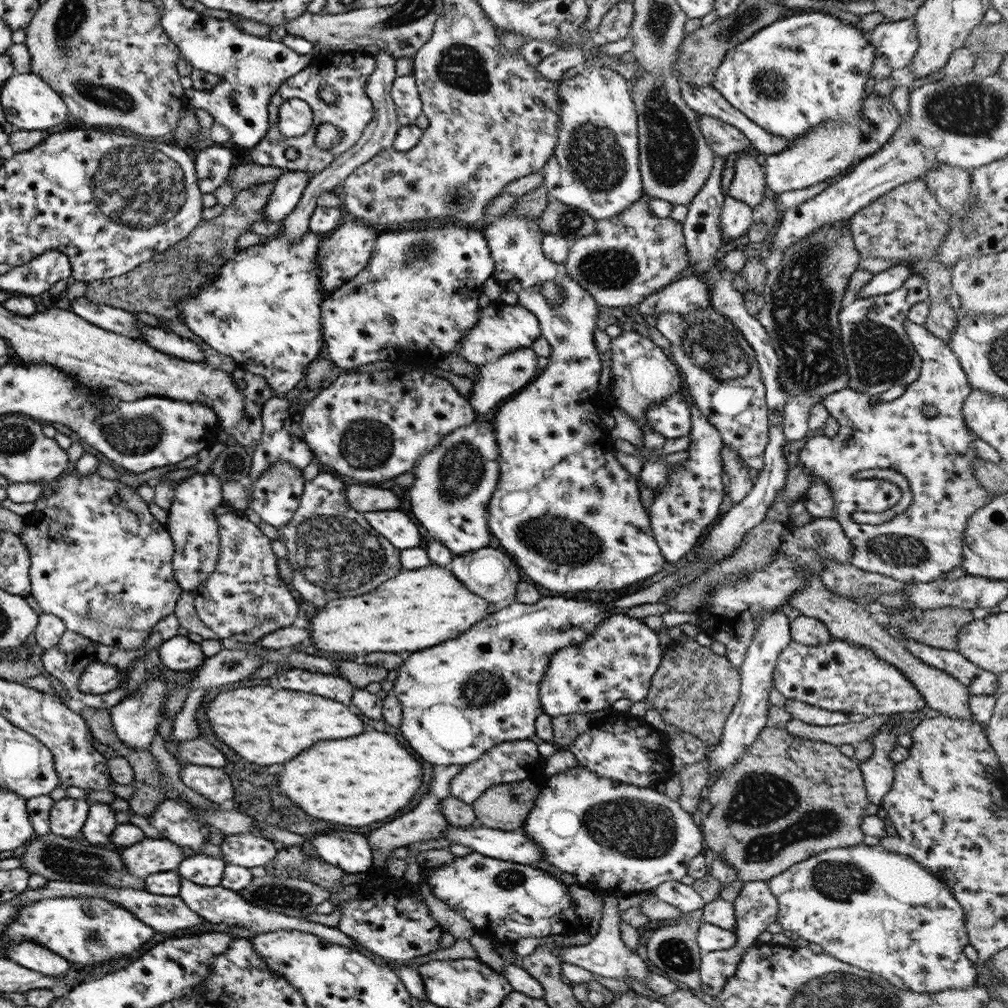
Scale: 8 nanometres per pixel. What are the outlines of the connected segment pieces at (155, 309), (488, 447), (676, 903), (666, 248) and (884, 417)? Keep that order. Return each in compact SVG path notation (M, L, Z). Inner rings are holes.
M274 182L249 186L234 193L233 200L216 217L201 219L180 242L165 250L165 260L148 260L118 277L89 281L84 297L93 303L107 305L127 312L145 312L156 318L163 317L182 322L176 304L196 293L201 285L214 279L217 269L238 252L237 237L249 231L249 225L263 220L262 210L271 194Z
M476 415L476 419L469 426L460 426L451 434L446 434L433 450L426 452L418 459L411 472L415 473L415 479L407 488L412 514L415 520L427 530L429 536L445 545L453 555L488 546L491 534L487 526L486 506L495 488L499 472L492 416L489 421L483 421L479 415Z
M679 881L663 882L663 884L653 887L651 894L654 894L657 900L678 908L681 913L701 909L705 904L691 886L685 886Z
M643 193L614 217L594 221L593 232L577 238L567 250L563 263L567 274L593 297L599 307L635 306L650 294L656 293L673 280L689 273L688 258L682 253L684 240L681 223L651 214L648 209L648 197Z
M909 321L904 322L904 331L920 358L920 371L917 380L909 385L901 396L891 402L870 404L869 396L857 394L856 390L842 388L823 397L820 402L830 416L837 421L837 433L834 436L813 435L799 449L796 459L802 464L813 482L822 480L834 504L834 519L840 524L845 536L852 544L850 565L859 570L877 573L913 583L924 583L939 579L955 566L960 566L962 533L968 518L983 508L992 498L989 493L975 480L972 464L979 459L974 453L973 441L978 436L966 427L961 414L962 403L968 396L970 386L966 376L953 356L947 343L935 338L924 325ZM931 405L937 409L937 416L931 418L922 412L924 406ZM869 469L891 469L903 475L909 483L912 494L911 503L899 515L895 515L881 524L860 526L851 517L849 500L849 480L854 472Z

